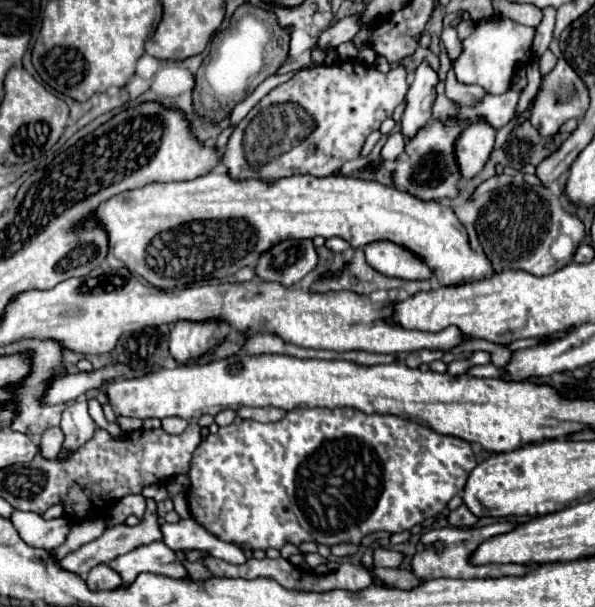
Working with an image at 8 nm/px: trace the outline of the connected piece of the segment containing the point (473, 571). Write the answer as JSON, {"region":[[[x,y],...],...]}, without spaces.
{"region":[[[497,522],[497,524],[491,524],[491,526],[483,526],[483,528],[465,528],[465,530],[459,530],[459,528],[435,528],[435,530],[429,530],[429,532],[423,534],[423,542],[431,544],[435,540],[441,540],[445,544],[445,550],[441,554],[437,554],[433,548],[425,548],[423,552],[415,554],[415,558],[411,562],[413,564],[413,572],[419,578],[499,578],[499,576],[521,576],[529,568],[535,568],[537,564],[529,564],[529,566],[523,566],[523,564],[471,566],[469,564],[471,552],[483,540],[487,540],[491,536],[497,536],[497,534],[503,534],[503,532],[509,532],[511,528],[513,528],[513,524],[509,524],[509,522]]]}

